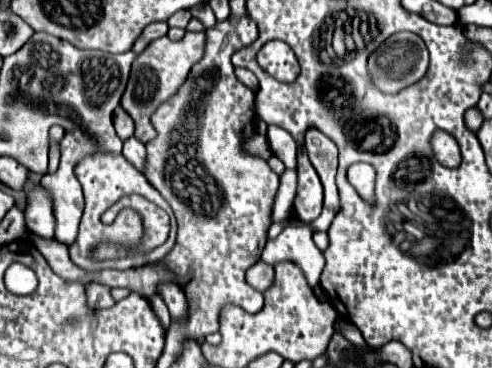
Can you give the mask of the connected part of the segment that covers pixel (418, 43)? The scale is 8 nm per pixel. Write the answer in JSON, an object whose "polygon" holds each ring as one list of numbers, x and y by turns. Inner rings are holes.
{"polygon":[[400,32,388,40,388,46,384,52,374,52,372,58,368,60,368,68,372,74,372,82,376,88,388,94,396,94,404,88,404,78,408,78,408,84,416,84,418,80,424,78,428,70,428,50,424,40,418,34,412,32]]}

